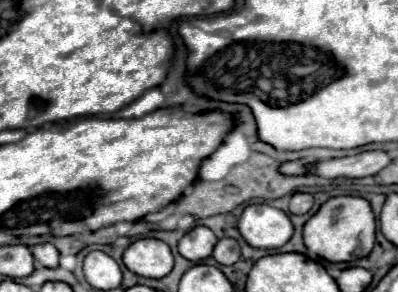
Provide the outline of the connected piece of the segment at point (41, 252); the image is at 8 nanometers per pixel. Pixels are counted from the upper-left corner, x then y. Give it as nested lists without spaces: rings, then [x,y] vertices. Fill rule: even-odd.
[[[36,244],[30,248],[32,256],[46,268],[56,268],[58,266],[58,250],[52,244]]]

